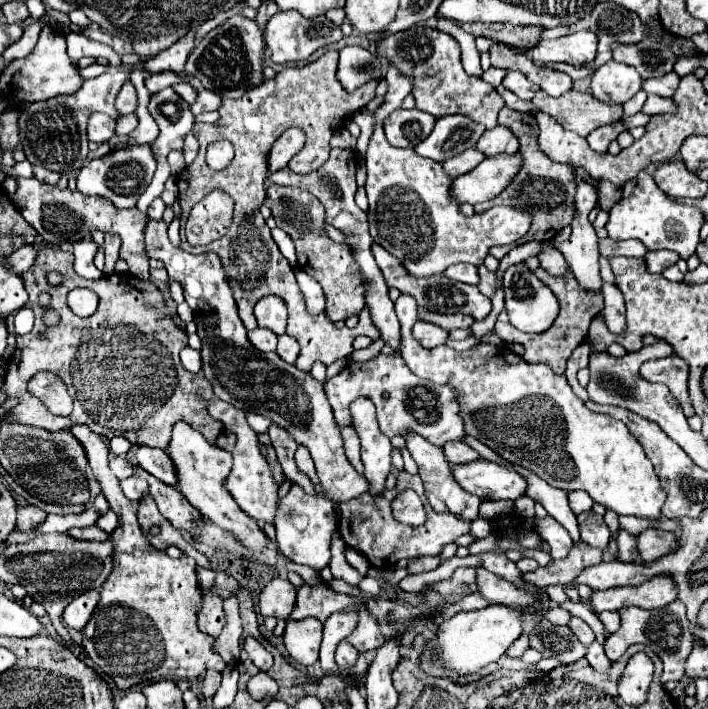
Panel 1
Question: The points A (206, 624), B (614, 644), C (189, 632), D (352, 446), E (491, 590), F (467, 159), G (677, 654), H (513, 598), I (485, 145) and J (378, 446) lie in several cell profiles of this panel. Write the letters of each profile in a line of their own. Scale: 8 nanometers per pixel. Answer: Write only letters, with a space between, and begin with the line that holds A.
A
B G
C
D
E H
F
I
J

